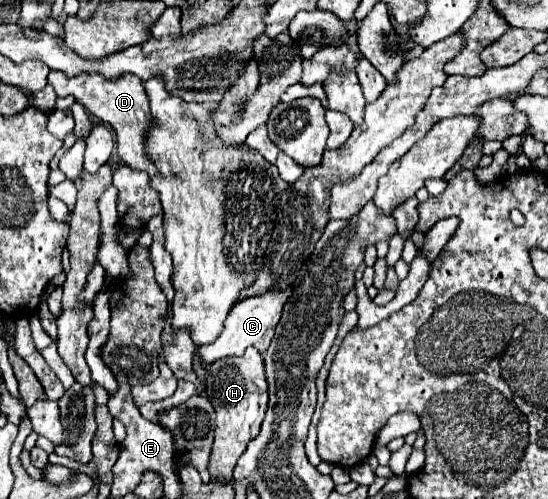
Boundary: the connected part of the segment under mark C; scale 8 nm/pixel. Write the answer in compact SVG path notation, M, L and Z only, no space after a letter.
M289 289L287 291L269 291L265 295L259 295L259 297L253 297L253 299L245 299L241 303L237 303L233 307L233 311L229 311L227 319L225 319L225 327L223 327L223 333L209 345L201 345L197 349L199 353L199 359L203 365L211 365L223 357L241 357L245 353L247 347L255 347L257 351L265 353L271 339L273 339L273 333L275 333L275 327L281 319L281 311L283 311L283 305L285 305L285 299L289 299Z

